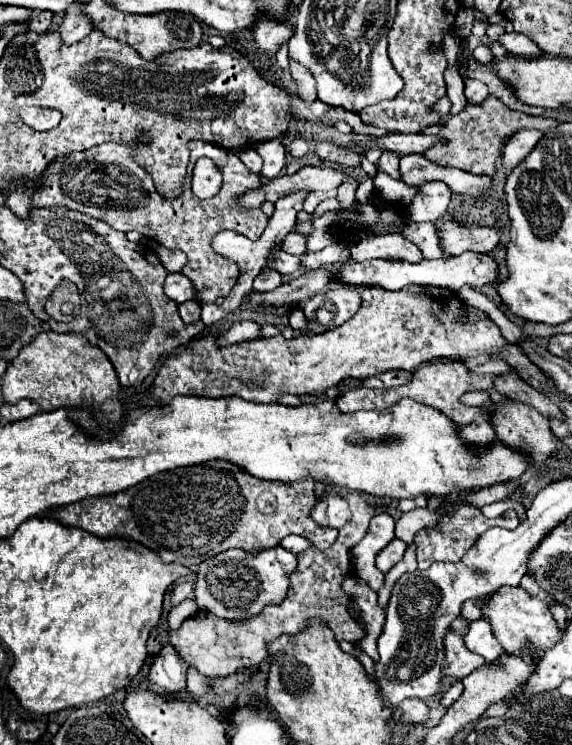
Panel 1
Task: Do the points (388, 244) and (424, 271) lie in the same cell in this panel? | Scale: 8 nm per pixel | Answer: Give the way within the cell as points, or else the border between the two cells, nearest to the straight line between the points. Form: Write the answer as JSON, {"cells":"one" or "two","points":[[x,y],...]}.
{"cells":"two","points":[[351,260],[362,262],[369,261],[372,259],[391,259],[392,261],[400,260],[414,264],[423,261],[425,258]]}

